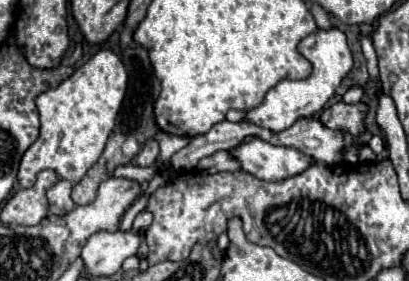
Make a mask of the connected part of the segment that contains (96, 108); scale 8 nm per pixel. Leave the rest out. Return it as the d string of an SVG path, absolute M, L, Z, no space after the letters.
M100 49L86 65L76 69L72 77L62 81L58 87L40 93L36 97L36 107L40 113L40 135L22 155L18 183L22 187L32 187L36 175L44 169L52 169L62 179L78 183L102 155L114 129L126 87L128 73L120 57L108 49Z

